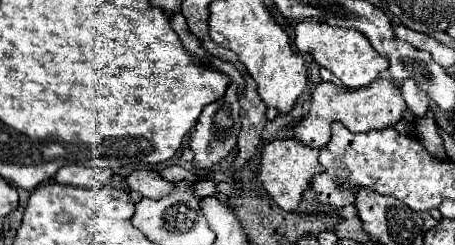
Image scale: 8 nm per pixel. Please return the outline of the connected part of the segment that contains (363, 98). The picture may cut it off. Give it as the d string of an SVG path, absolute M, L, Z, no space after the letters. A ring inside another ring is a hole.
M379 77L371 85L361 87L357 91L349 91L349 89L343 91L343 89L337 89L331 81L323 81L313 91L309 115L295 127L295 139L317 149L329 141L333 121L341 121L349 131L385 129L401 121L405 111L407 111L407 105L401 97L401 87L397 87L391 79Z

